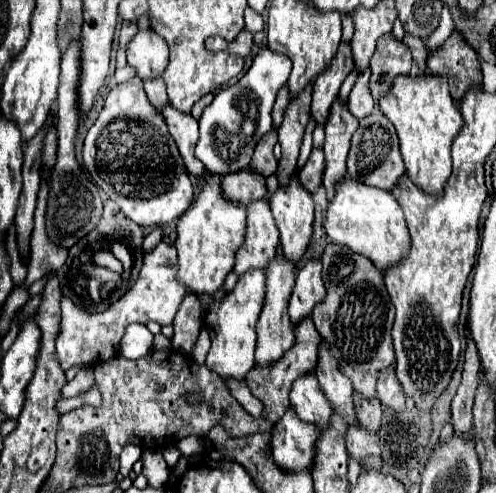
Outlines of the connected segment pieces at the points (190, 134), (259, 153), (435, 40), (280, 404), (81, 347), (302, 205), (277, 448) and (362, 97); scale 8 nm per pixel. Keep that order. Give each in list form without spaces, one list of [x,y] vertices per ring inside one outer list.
[[[165,104],[165,108],[159,108],[159,112],[165,118],[165,124],[167,124],[171,136],[177,142],[177,148],[185,160],[187,170],[191,174],[203,174],[205,166],[193,156],[193,148],[195,148],[197,138],[199,138],[197,120],[191,114],[185,116],[183,112],[177,112],[171,104]]]
[[[271,128],[269,136],[265,136],[265,140],[261,140],[261,144],[257,144],[257,148],[255,148],[251,168],[261,172],[263,176],[269,176],[277,170],[277,158],[273,156],[275,144],[277,144],[277,132],[275,132],[275,128]]]
[[[444,5],[440,15],[439,26],[430,35],[426,42],[426,46],[430,50],[434,50],[443,44],[443,42],[451,35],[455,25],[449,8]]]
[[[307,316],[295,328],[295,344],[293,344],[293,348],[289,348],[289,352],[285,352],[285,356],[281,356],[281,360],[277,360],[277,364],[269,364],[269,368],[257,368],[257,366],[253,366],[249,370],[249,376],[245,376],[245,382],[249,384],[253,396],[263,402],[263,408],[265,408],[263,418],[265,420],[269,420],[269,422],[275,424],[283,416],[285,406],[289,406],[289,390],[291,390],[293,380],[297,380],[299,376],[303,376],[307,372],[311,372],[315,368],[315,364],[317,364],[319,342],[321,342],[321,336],[313,328],[311,316]]]
[[[157,244],[151,252],[145,254],[143,268],[139,272],[135,286],[103,312],[87,312],[77,304],[73,304],[67,296],[63,296],[61,332],[55,340],[55,354],[63,372],[67,372],[71,366],[79,366],[79,364],[93,366],[97,362],[109,360],[119,350],[119,342],[125,334],[125,328],[133,322],[147,324],[153,320],[161,326],[173,324],[175,312],[183,296],[185,296],[185,288],[177,284],[177,250],[175,246],[167,246],[167,244]]]
[[[297,172],[289,178],[285,188],[277,188],[277,192],[269,198],[275,224],[281,232],[281,250],[283,254],[299,262],[303,256],[311,234],[313,234],[313,196],[309,190],[301,188],[297,182]]]
[[[289,406],[289,412],[275,424],[273,432],[273,456],[285,470],[301,470],[313,464],[315,440],[319,430],[313,424],[301,422],[297,412]]]
[[[369,68],[365,72],[361,72],[361,76],[357,78],[357,82],[355,82],[355,86],[353,86],[351,94],[349,94],[349,110],[359,120],[365,118],[367,114],[371,114],[373,108],[375,108],[375,100],[373,100],[371,92],[369,92],[369,76],[371,76]]]

